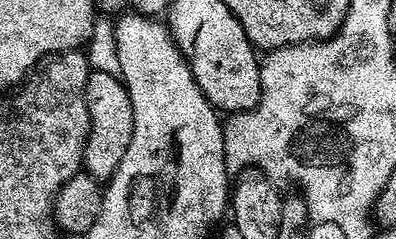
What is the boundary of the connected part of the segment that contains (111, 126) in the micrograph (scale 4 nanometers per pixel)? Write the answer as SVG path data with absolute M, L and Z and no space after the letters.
M88 72L83 92L90 126L83 148L82 168L96 179L110 179L114 175L125 156L125 147L129 147L129 139L133 139L133 103L129 103L126 85L114 72L111 73Z

